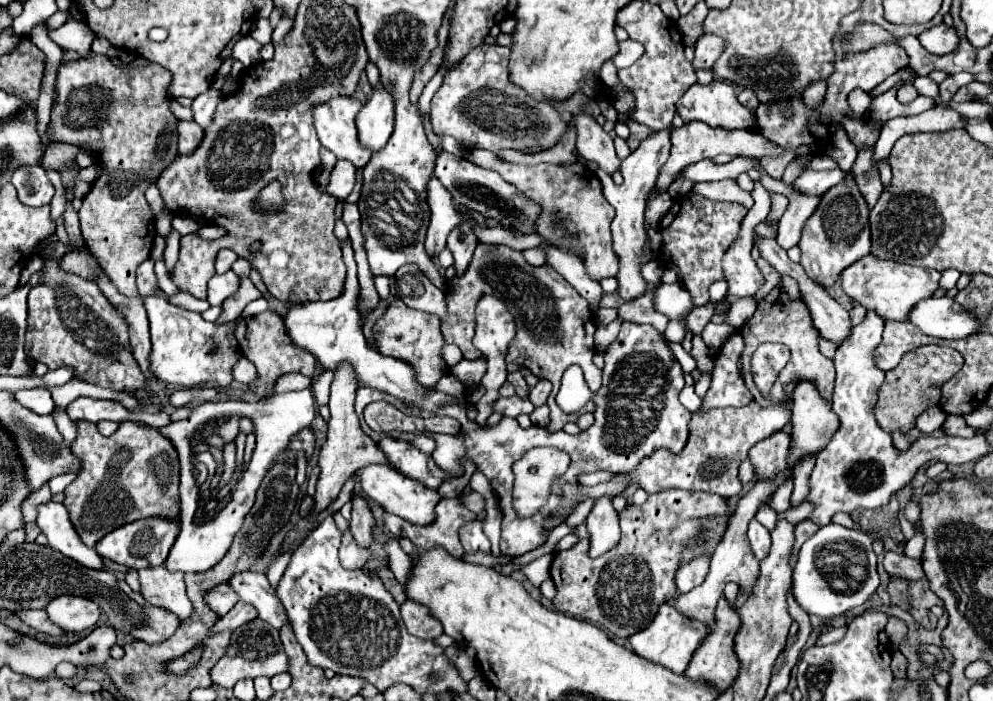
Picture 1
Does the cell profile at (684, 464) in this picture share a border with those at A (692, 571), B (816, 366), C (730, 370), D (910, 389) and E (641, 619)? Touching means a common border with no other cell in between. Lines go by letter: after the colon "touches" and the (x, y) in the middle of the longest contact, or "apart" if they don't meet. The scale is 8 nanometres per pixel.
A: apart
B: touches (780, 400)
C: touches (725, 406)
D: apart
E: touches (690, 490)

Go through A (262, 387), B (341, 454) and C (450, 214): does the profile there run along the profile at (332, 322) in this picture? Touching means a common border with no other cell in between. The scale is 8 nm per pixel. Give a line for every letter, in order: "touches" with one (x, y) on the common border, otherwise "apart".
A: touches (294, 343)
B: touches (352, 368)
C: apart

